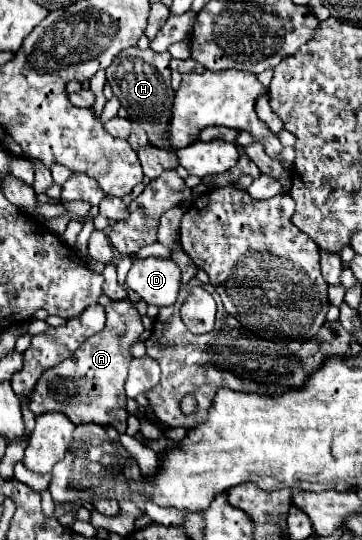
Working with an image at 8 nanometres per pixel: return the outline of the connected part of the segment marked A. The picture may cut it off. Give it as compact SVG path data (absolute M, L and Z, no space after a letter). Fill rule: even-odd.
M111 301L105 305L107 323L105 329L91 335L79 351L65 359L63 363L51 367L43 373L39 379L33 395L29 397L29 409L35 415L49 413L49 411L61 411L65 413L73 425L83 423L97 423L97 425L113 425L119 433L125 433L127 429L127 409L125 401L127 395L123 391L123 383L127 379L127 367L131 363L131 345L139 341L139 335L143 333L141 315L129 301Z

